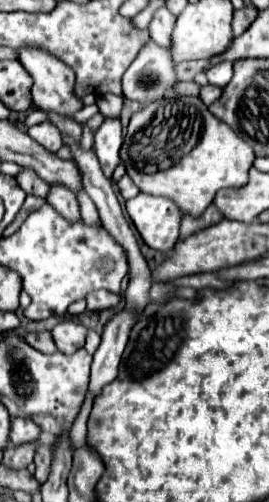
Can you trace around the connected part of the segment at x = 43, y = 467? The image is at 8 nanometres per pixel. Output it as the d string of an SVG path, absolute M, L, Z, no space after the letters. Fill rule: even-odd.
M40 445L38 451L36 451L36 457L34 457L34 463L36 463L36 481L42 485L50 473L50 461L52 461L52 447L50 445Z

